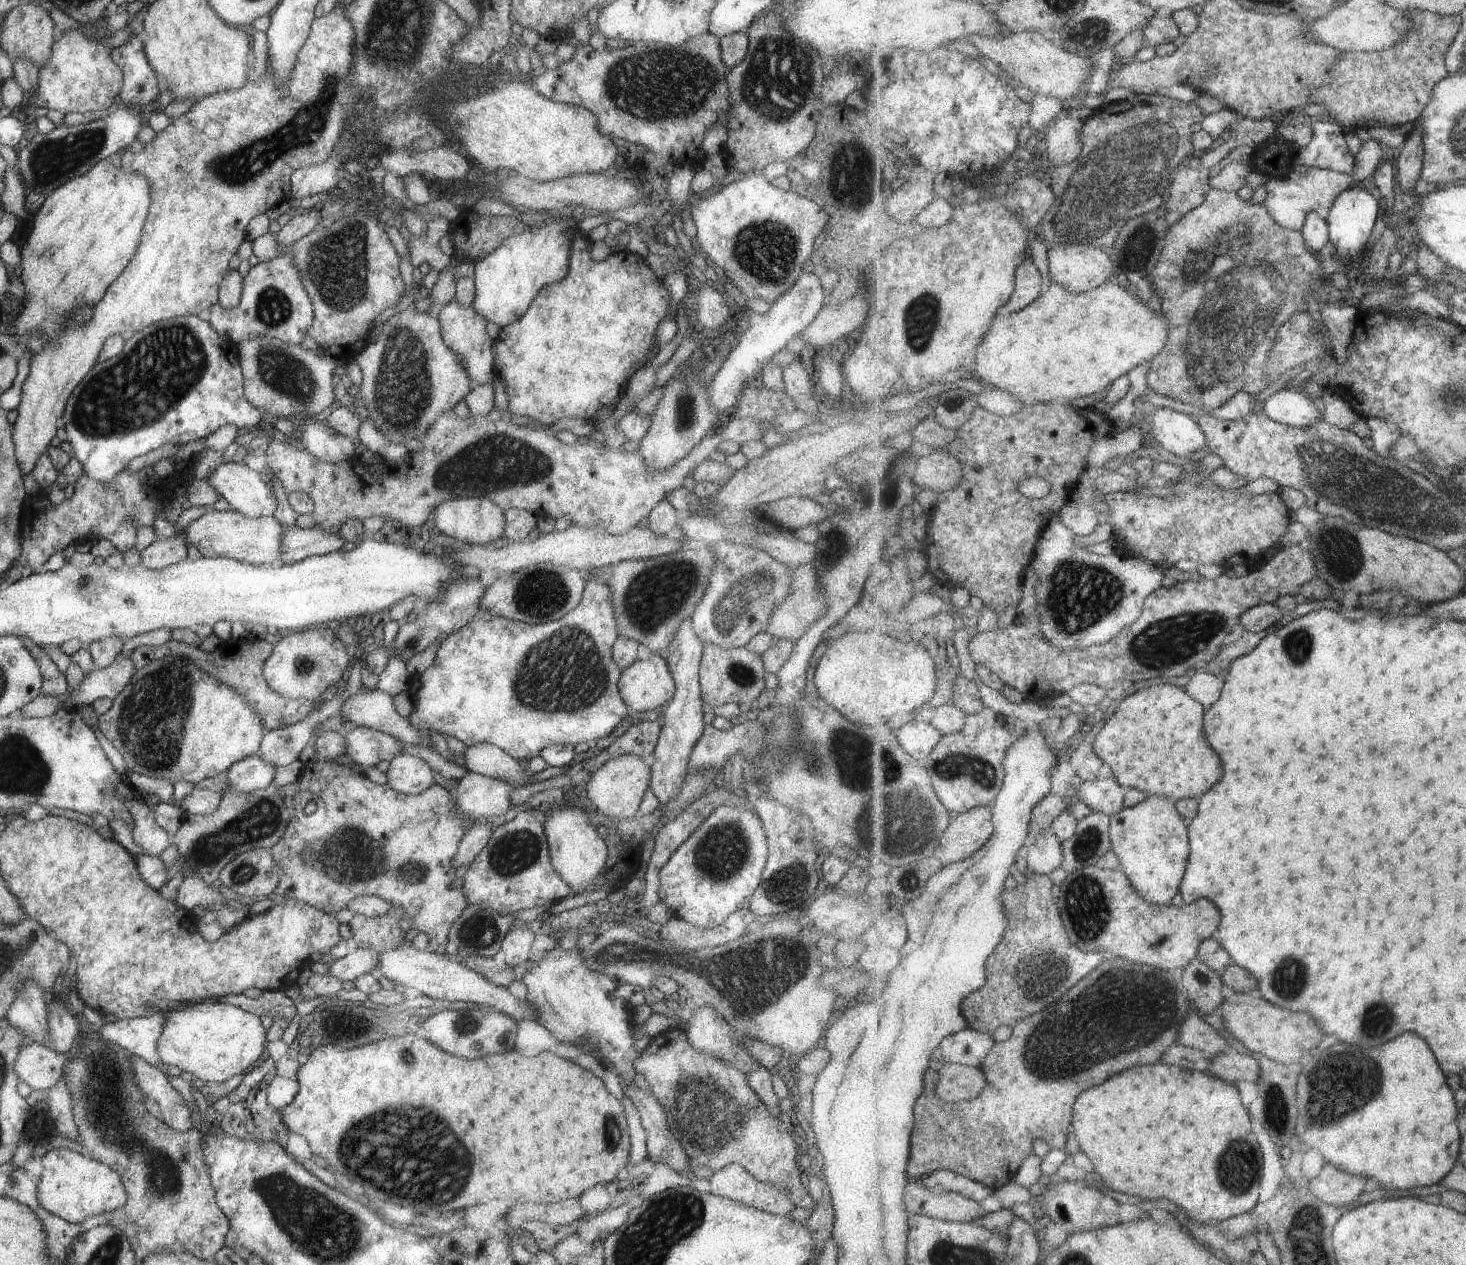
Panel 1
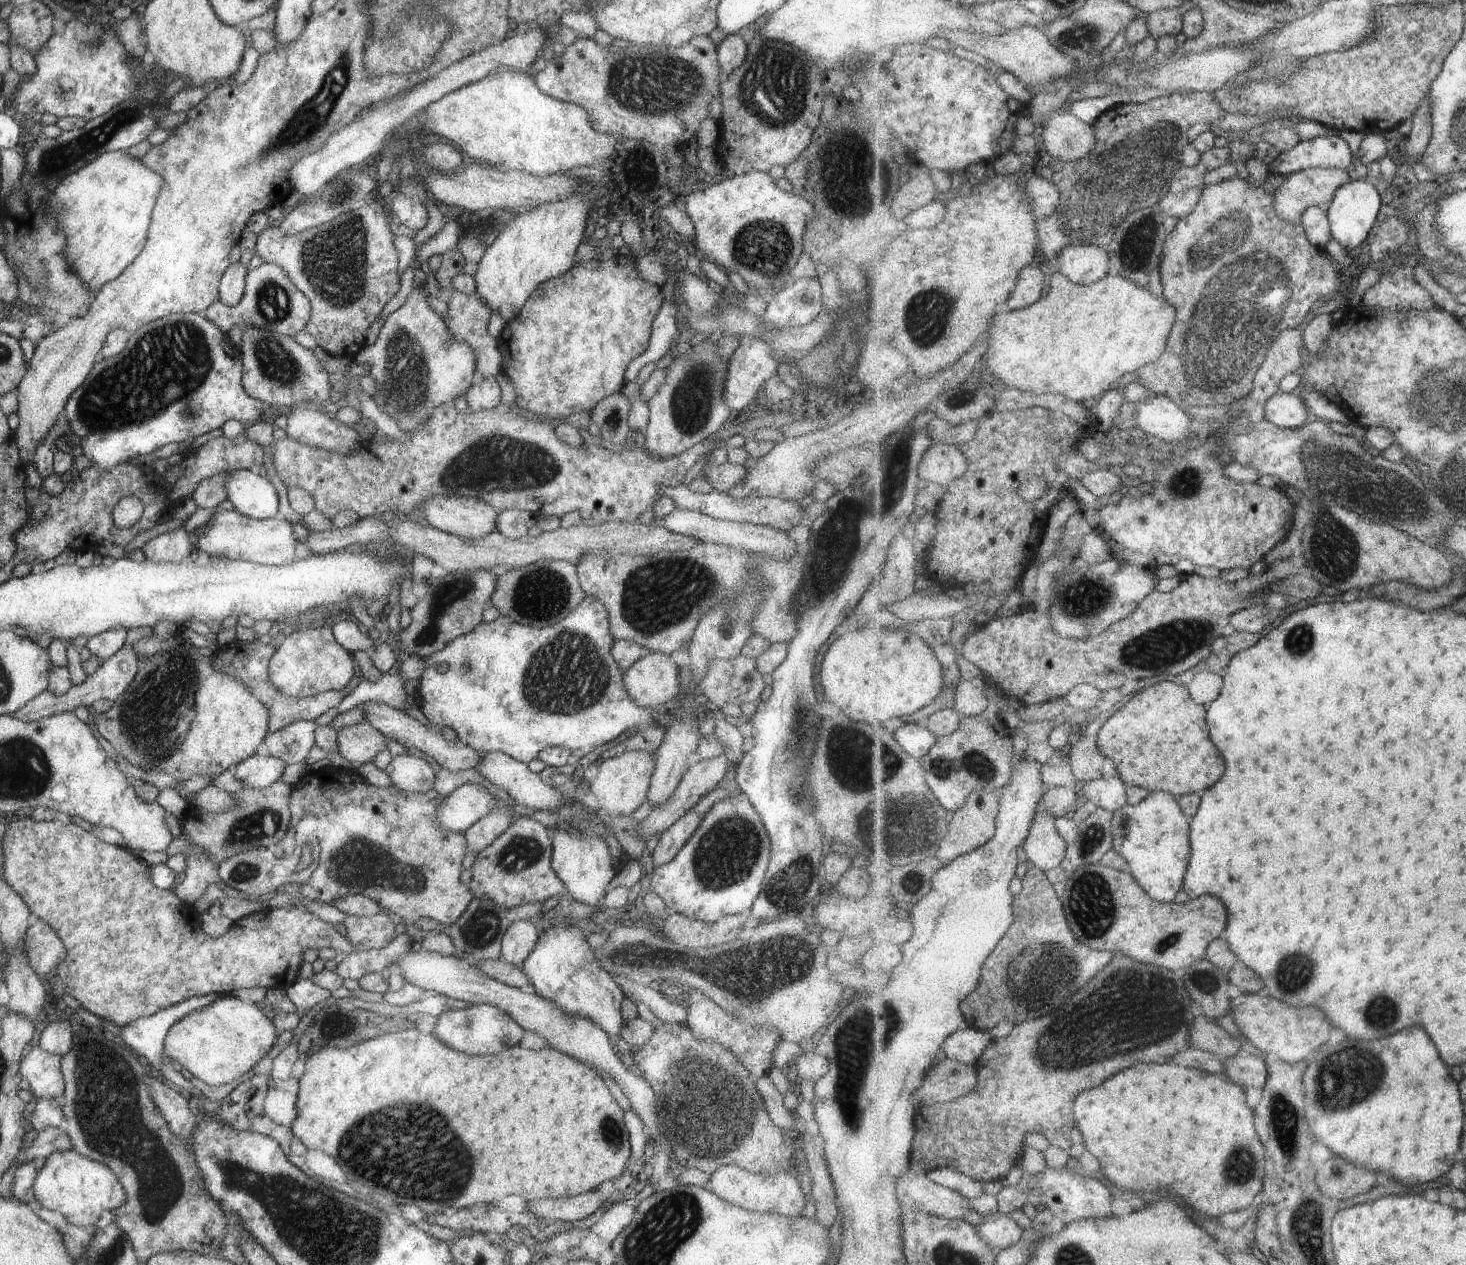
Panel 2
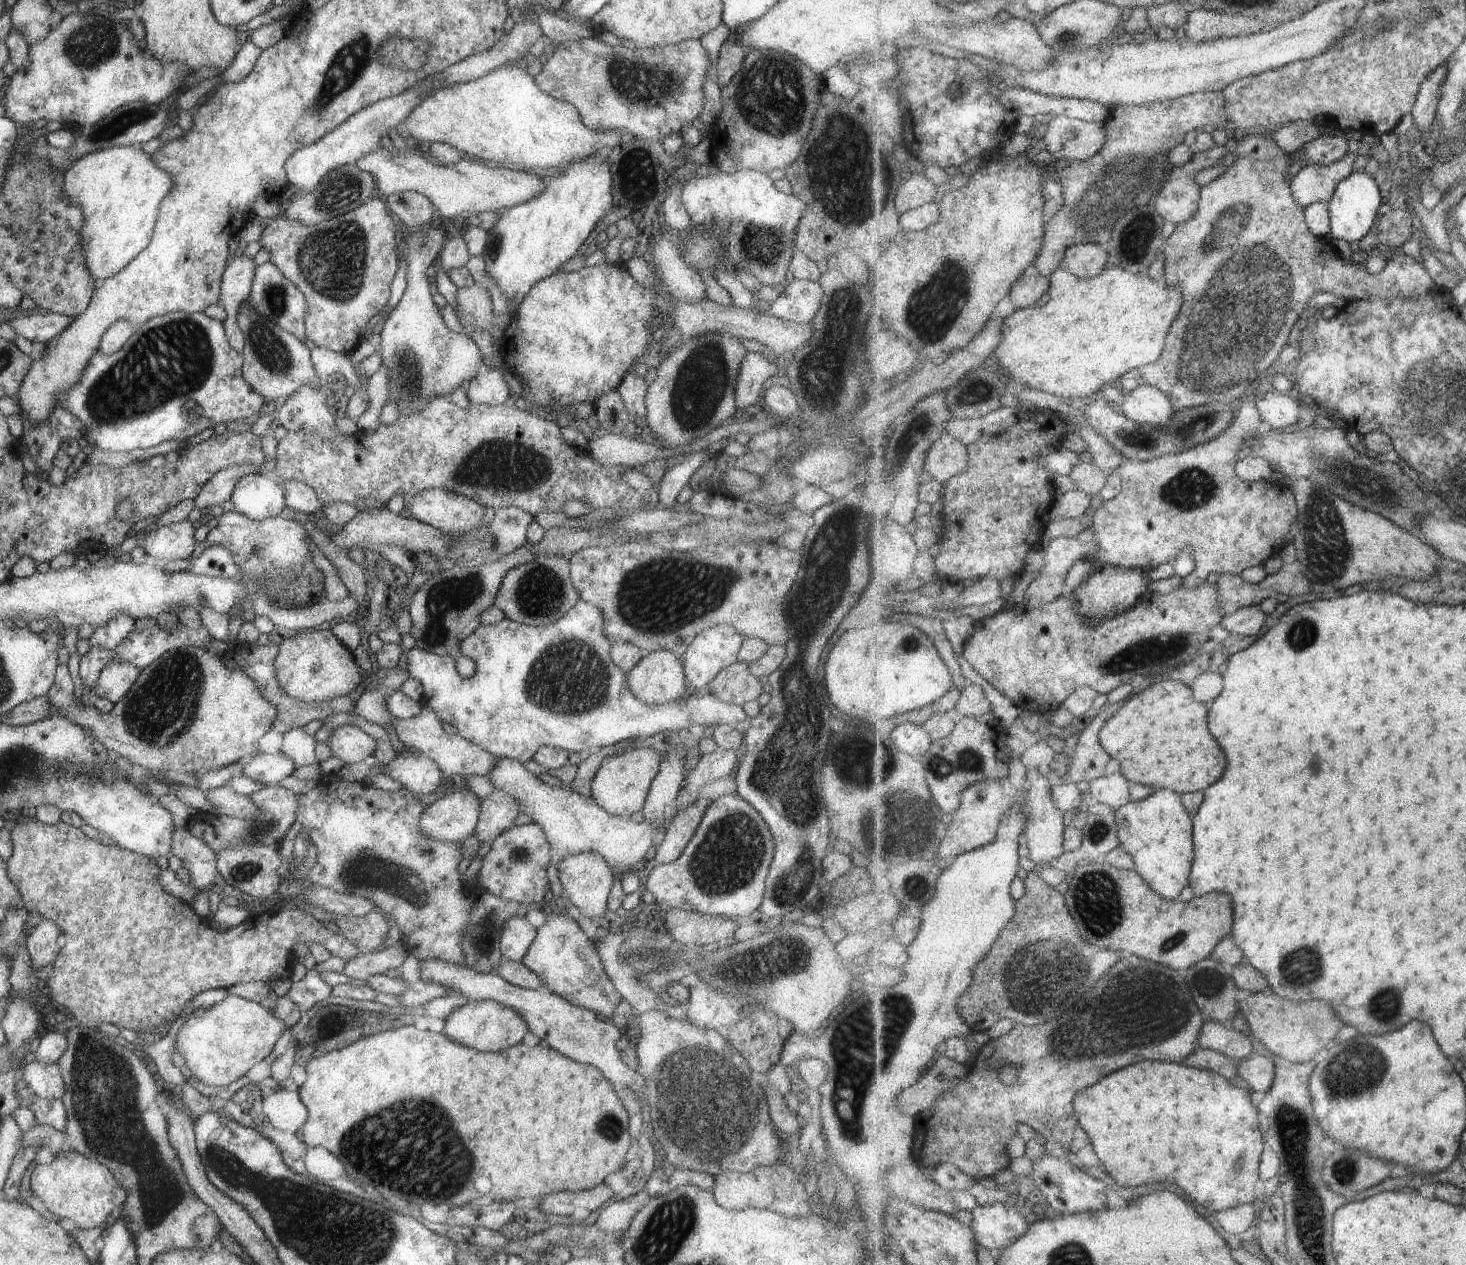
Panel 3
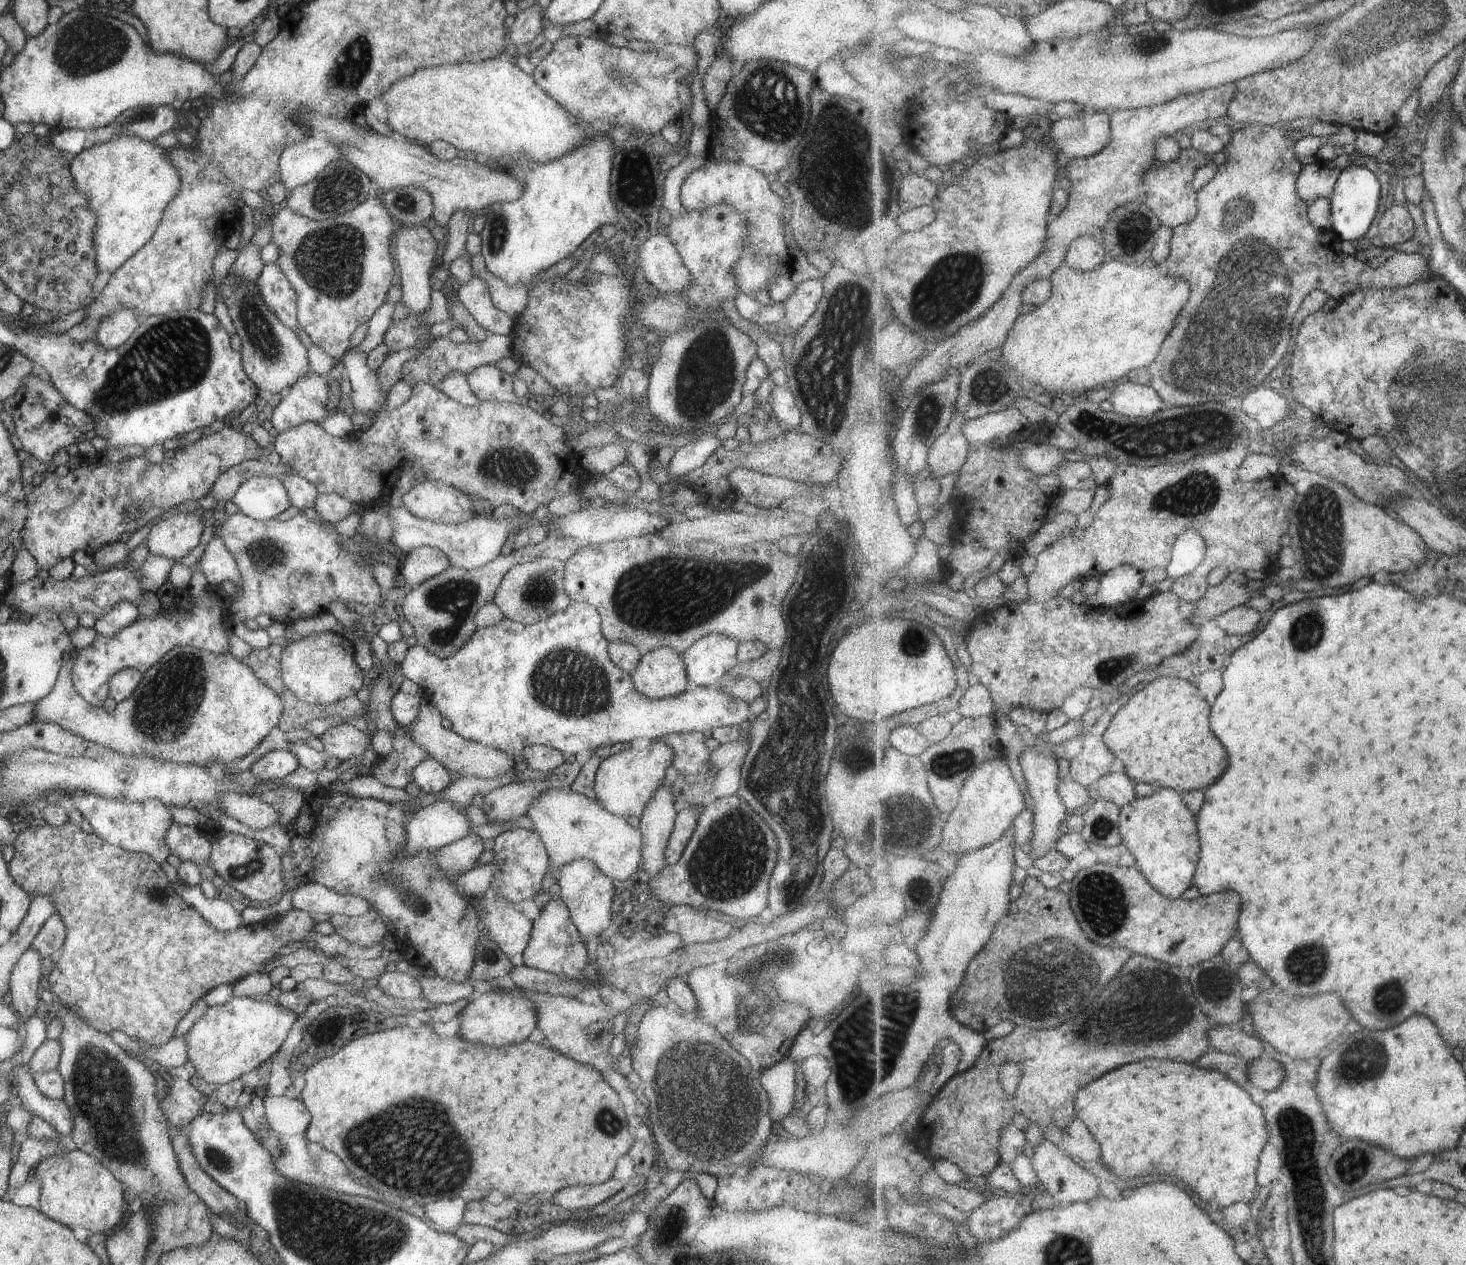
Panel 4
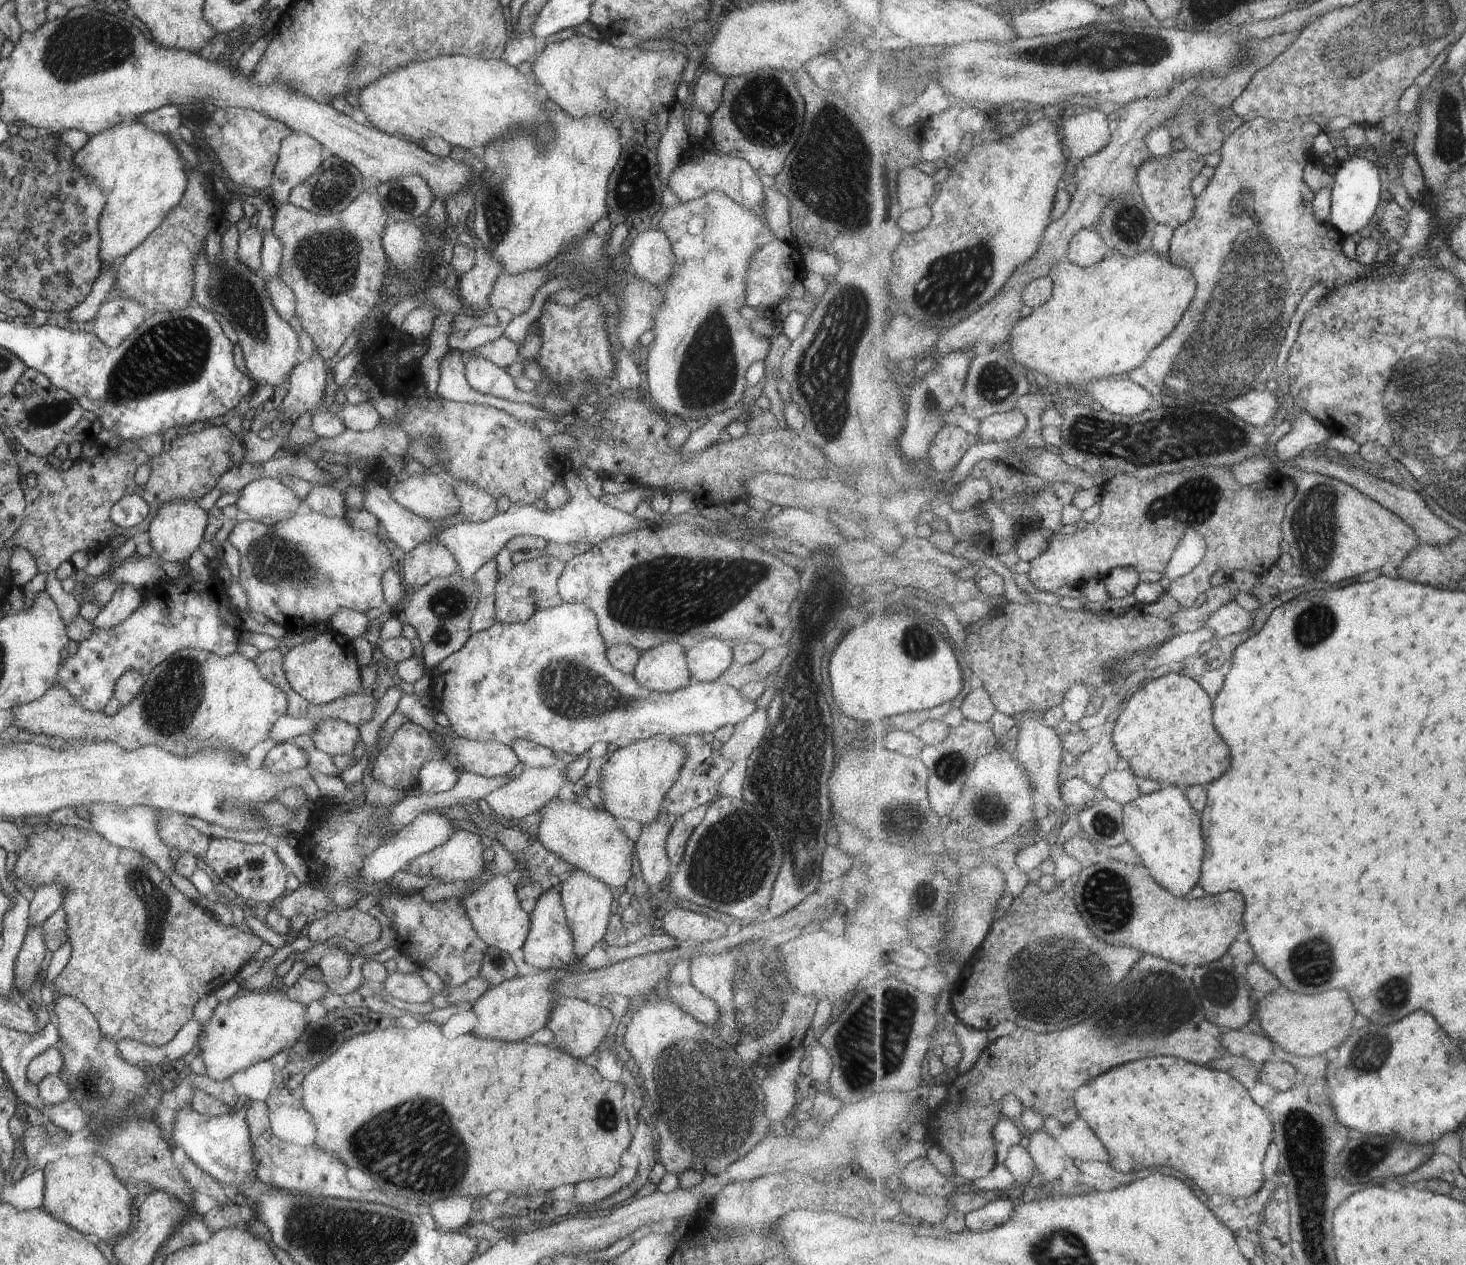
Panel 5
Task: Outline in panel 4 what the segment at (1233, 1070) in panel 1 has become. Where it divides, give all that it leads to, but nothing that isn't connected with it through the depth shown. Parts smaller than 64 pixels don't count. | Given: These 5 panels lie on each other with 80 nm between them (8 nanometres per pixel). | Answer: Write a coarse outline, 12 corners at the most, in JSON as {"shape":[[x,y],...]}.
{"shape":[[1269,1056],[1248,1064],[1249,1084],[1276,1091],[1286,1069]]}

